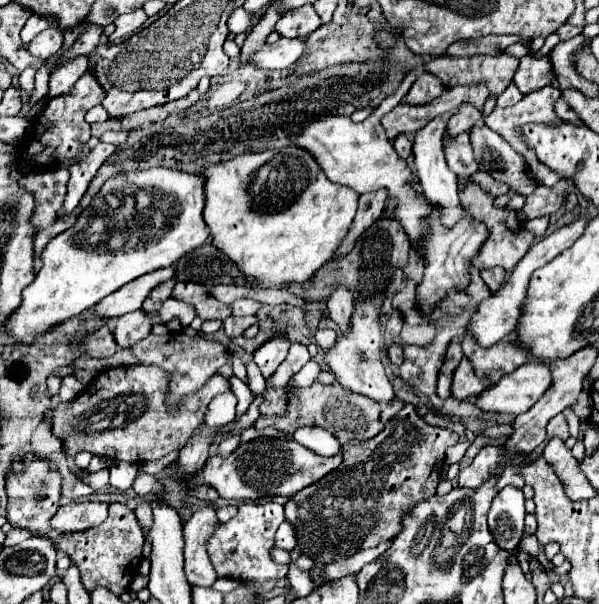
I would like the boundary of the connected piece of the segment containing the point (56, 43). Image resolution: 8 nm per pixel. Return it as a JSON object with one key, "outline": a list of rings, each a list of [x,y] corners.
{"outline":[[[44,29],[42,33],[38,33],[32,43],[28,45],[30,55],[38,57],[38,59],[50,59],[54,57],[58,51],[62,49],[62,33],[58,29]]]}

